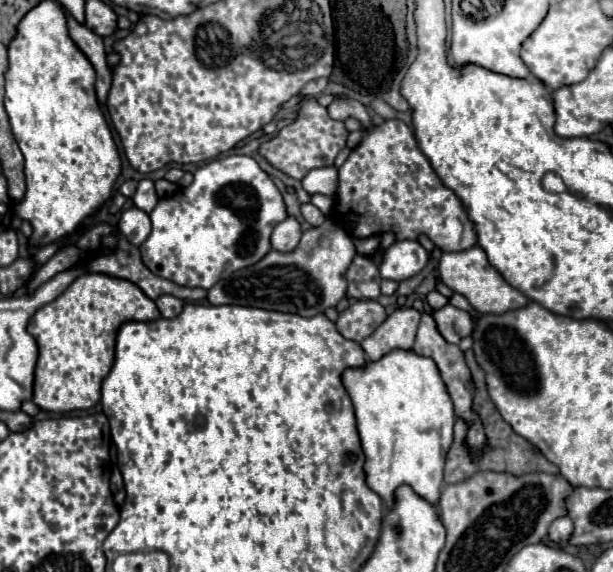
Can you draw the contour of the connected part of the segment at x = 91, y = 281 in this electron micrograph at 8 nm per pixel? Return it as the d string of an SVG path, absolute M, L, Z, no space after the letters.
M99 273L77 277L57 299L37 309L27 325L39 347L33 403L53 413L91 409L101 399L101 383L111 371L119 327L127 321L151 321L159 317L155 301L125 279Z

